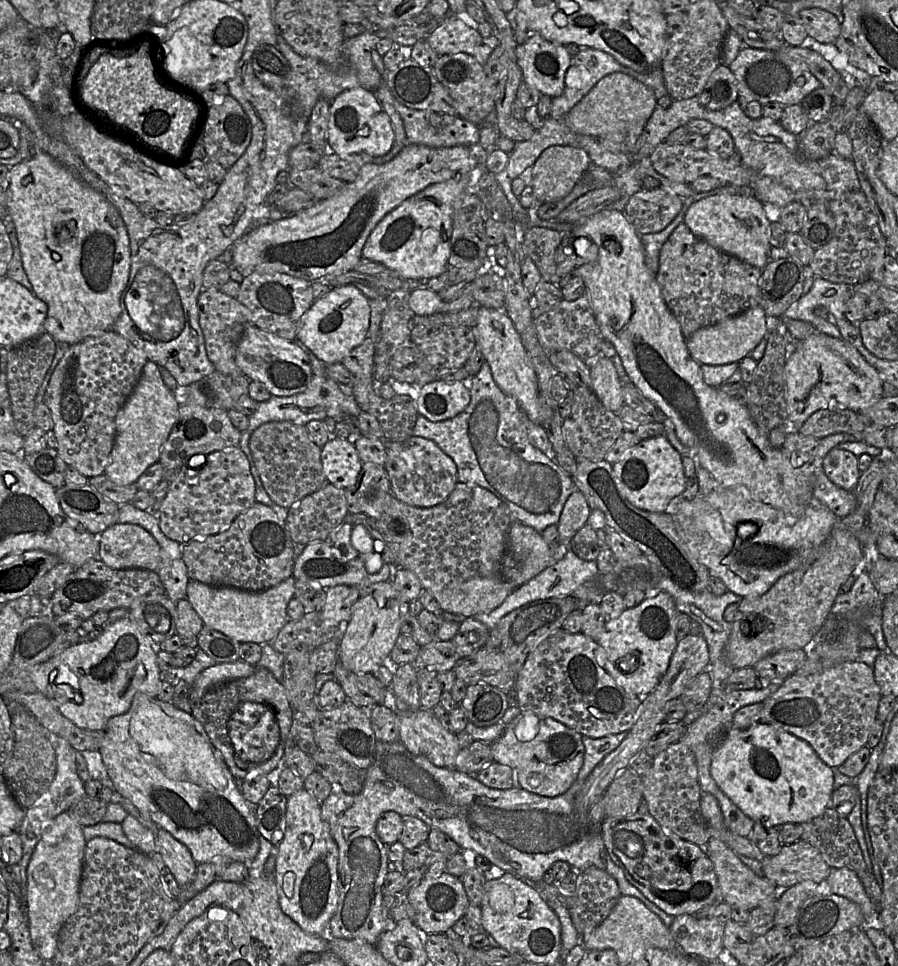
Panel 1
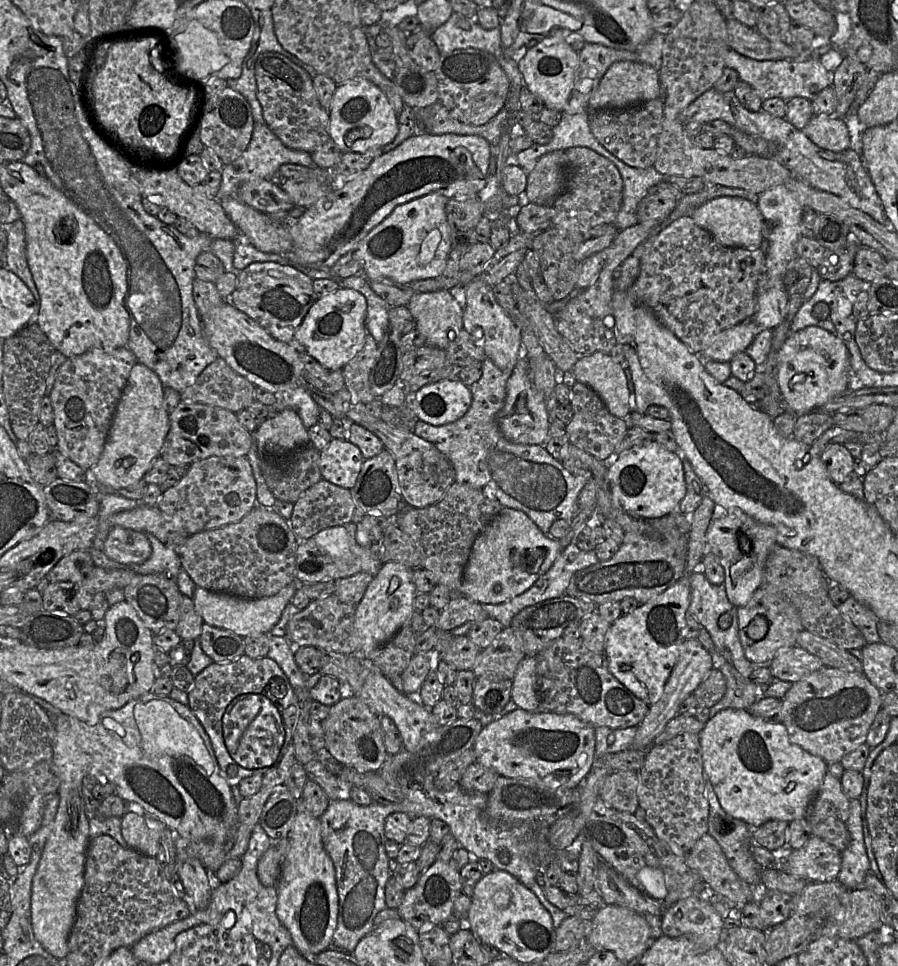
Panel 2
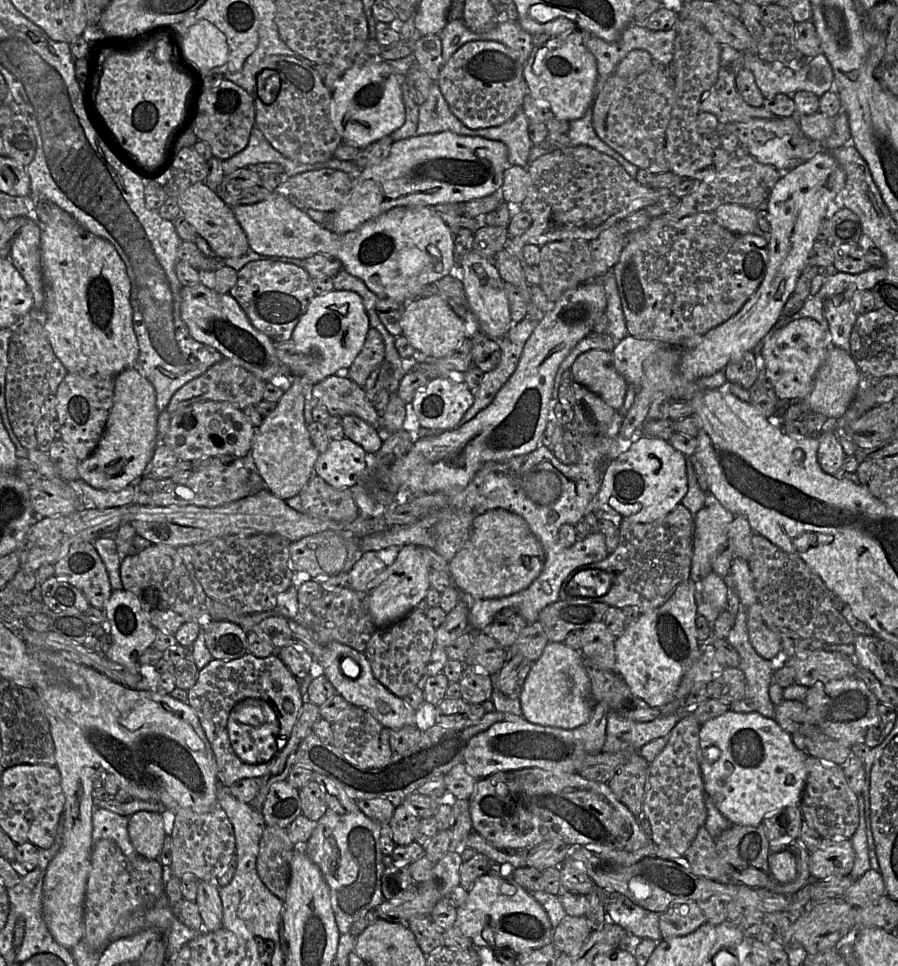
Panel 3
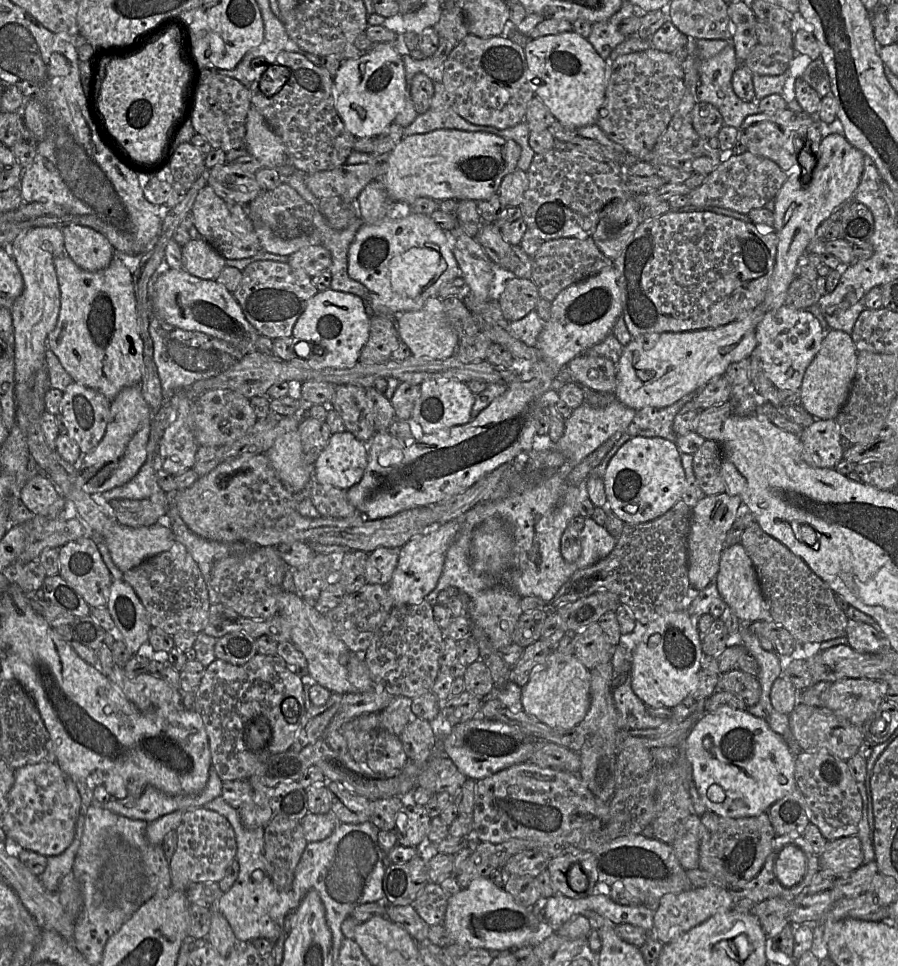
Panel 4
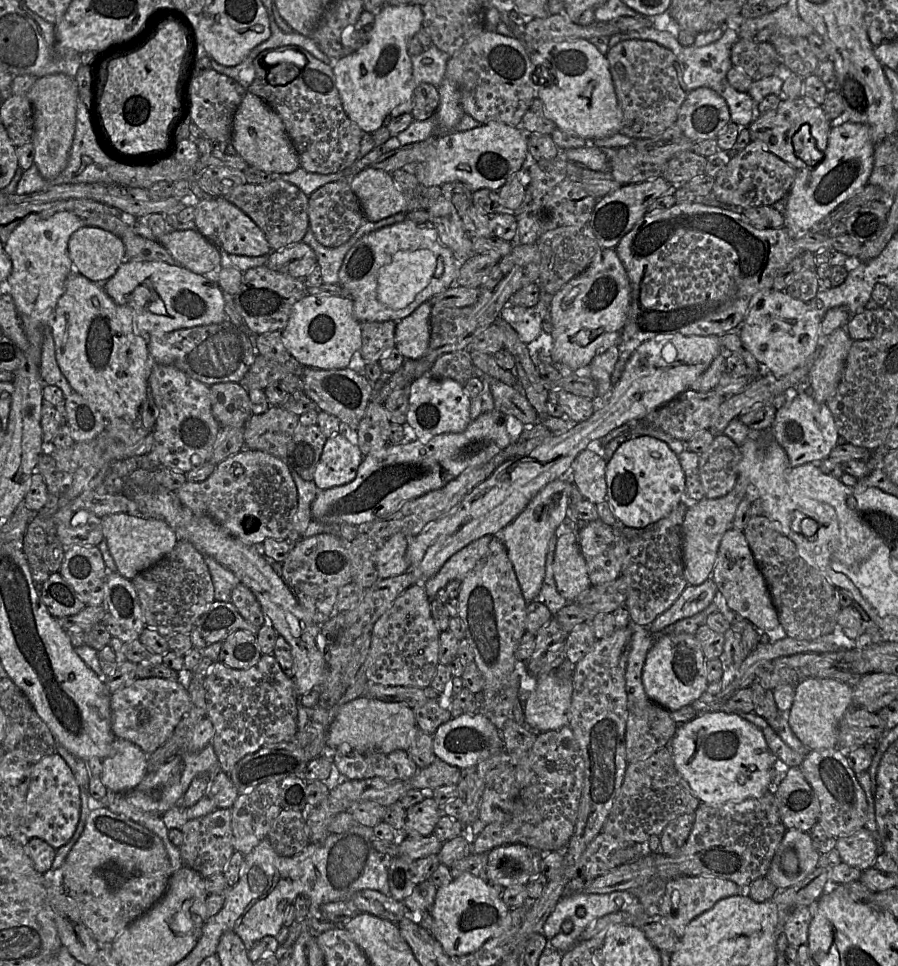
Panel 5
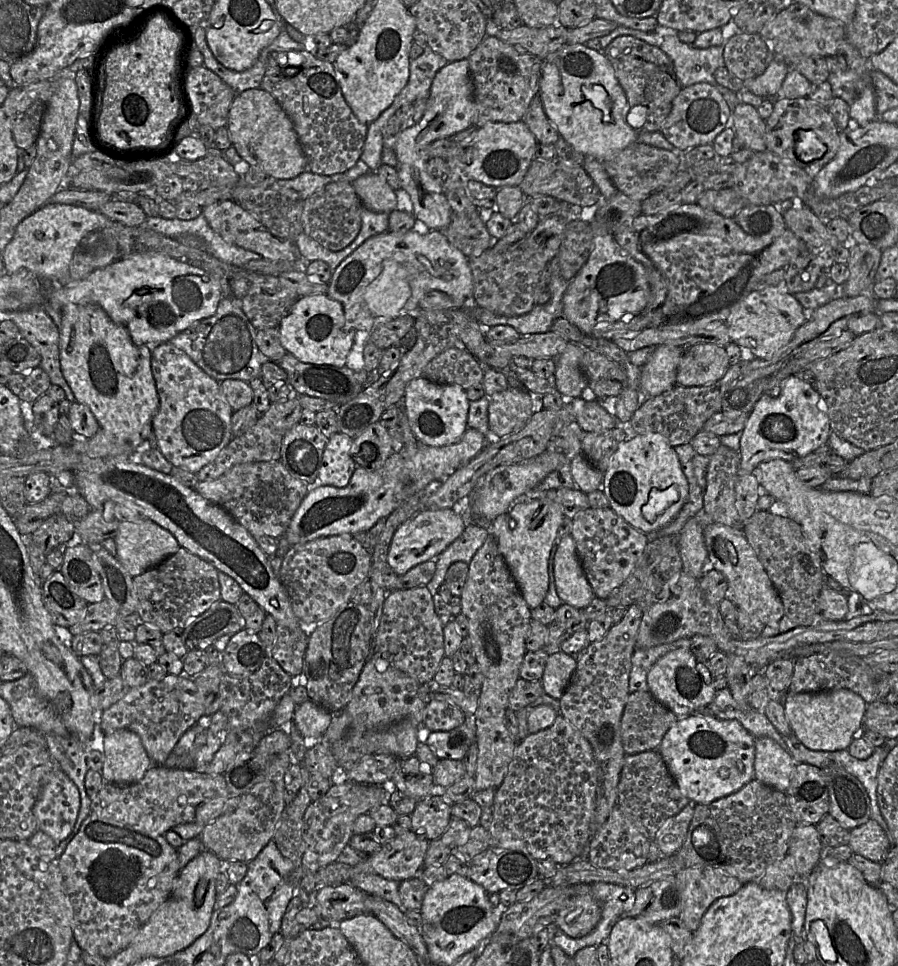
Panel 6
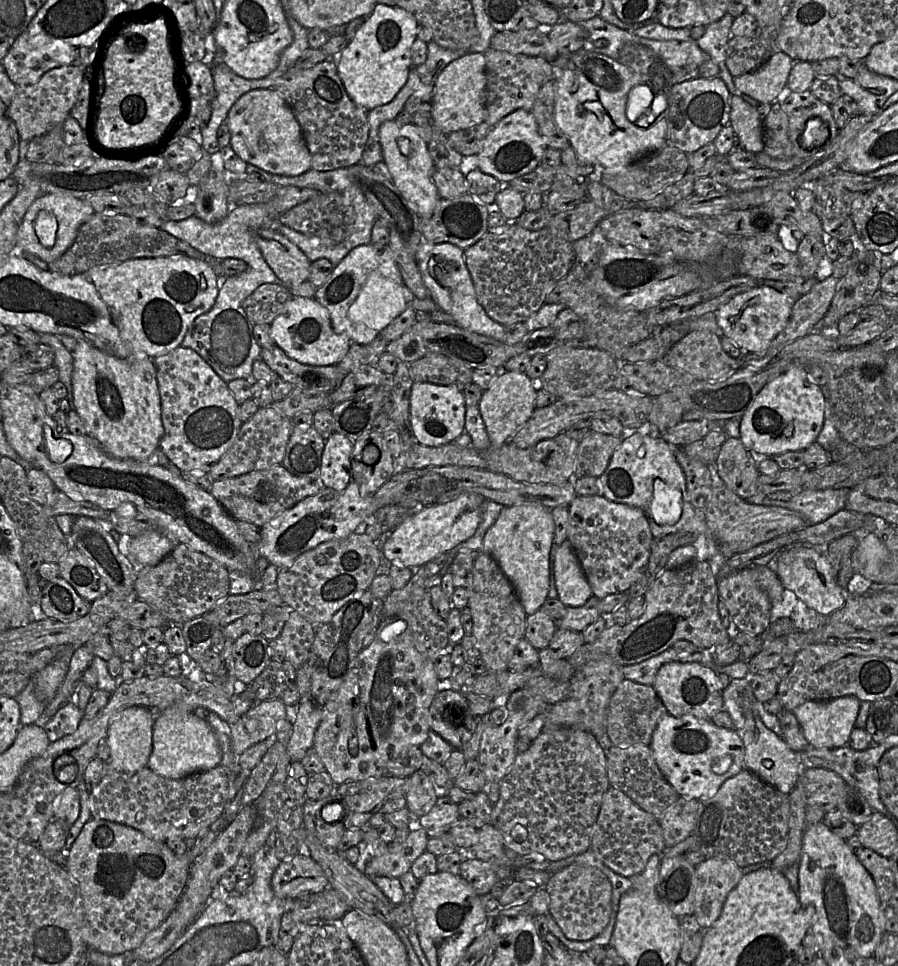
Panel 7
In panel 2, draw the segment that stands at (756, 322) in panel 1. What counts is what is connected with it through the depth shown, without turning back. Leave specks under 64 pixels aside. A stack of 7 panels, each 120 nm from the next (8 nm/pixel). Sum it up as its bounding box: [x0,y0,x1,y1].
[700,319,759,362]

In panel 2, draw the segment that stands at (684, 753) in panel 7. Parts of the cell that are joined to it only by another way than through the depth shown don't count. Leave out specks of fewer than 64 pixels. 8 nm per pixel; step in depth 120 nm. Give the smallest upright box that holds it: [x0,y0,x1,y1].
[699,709,828,829]

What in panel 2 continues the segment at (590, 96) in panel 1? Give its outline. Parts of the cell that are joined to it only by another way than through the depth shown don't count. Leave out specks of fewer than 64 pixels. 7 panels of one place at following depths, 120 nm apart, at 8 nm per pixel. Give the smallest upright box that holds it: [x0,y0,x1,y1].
[589,61,661,114]

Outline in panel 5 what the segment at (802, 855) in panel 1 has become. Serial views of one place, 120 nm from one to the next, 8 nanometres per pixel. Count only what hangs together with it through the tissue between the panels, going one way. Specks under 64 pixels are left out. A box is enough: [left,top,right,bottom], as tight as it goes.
[835,827,880,871]

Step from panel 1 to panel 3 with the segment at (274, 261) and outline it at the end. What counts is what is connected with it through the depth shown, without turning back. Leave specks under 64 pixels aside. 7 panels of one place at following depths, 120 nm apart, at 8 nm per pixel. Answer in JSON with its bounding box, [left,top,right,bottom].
[326,131,508,234]

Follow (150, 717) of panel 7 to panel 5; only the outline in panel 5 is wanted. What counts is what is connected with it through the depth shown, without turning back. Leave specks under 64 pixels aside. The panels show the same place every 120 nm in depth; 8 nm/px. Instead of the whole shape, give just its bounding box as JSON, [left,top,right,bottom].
[100,739,147,794]

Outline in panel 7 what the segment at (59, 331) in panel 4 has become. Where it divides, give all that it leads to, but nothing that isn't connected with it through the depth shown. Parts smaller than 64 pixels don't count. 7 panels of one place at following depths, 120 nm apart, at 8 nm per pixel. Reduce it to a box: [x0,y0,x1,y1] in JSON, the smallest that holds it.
[71,340,164,462]

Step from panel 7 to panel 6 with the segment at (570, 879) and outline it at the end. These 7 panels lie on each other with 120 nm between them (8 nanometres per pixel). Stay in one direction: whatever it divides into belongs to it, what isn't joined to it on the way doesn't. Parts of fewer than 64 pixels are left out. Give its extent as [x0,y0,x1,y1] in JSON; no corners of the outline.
[555,893,601,938]

